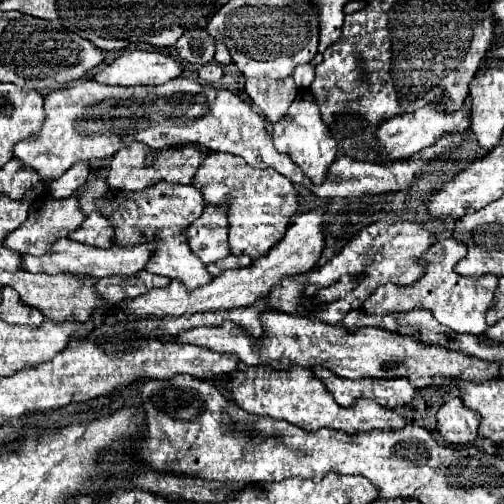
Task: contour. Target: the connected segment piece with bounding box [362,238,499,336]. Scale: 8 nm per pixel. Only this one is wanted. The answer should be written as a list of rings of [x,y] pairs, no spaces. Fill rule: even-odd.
[[[454,238],[436,242],[428,250],[428,254],[424,254],[426,274],[416,284],[410,284],[408,288],[400,288],[396,284],[384,284],[364,302],[362,308],[370,314],[392,314],[392,312],[400,312],[400,310],[426,308],[434,314],[434,318],[440,324],[448,326],[454,332],[460,332],[460,334],[466,332],[466,334],[476,334],[476,336],[484,334],[488,330],[486,314],[490,312],[490,308],[496,302],[494,296],[496,296],[499,279],[491,274],[483,275],[477,279],[456,274],[454,266],[464,256],[466,256],[464,242],[458,242]]]

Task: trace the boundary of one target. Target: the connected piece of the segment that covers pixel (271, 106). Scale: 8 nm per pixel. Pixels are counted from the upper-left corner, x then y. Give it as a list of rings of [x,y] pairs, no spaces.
[[[286,76],[284,80],[248,78],[245,91],[252,98],[252,103],[258,106],[260,114],[272,122],[280,120],[288,112],[292,100],[298,96],[292,76]]]

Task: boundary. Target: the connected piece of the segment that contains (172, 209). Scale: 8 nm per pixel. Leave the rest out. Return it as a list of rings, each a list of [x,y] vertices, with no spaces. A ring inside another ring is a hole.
[[[156,182],[140,192],[114,192],[110,198],[108,198],[108,206],[102,210],[104,214],[108,214],[112,218],[112,224],[114,224],[114,240],[118,246],[132,246],[132,244],[140,244],[140,242],[148,242],[152,240],[154,236],[158,236],[156,240],[156,252],[154,256],[150,258],[150,262],[146,264],[146,270],[152,272],[152,274],[160,274],[160,276],[166,276],[170,280],[180,280],[186,288],[198,288],[198,286],[204,286],[208,282],[212,282],[214,278],[210,276],[206,264],[202,264],[188,248],[186,244],[186,236],[184,236],[184,230],[202,214],[202,208],[204,208],[204,198],[200,192],[196,192],[194,186],[180,186],[180,184],[168,184],[168,182]]]

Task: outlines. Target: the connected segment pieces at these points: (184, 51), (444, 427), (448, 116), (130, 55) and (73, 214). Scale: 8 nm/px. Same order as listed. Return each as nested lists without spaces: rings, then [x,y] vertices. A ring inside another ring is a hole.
[[[188,30],[176,42],[176,52],[190,64],[208,64],[214,60],[214,38],[204,30]]]
[[[452,398],[440,406],[438,414],[438,432],[448,444],[468,444],[478,436],[480,416],[468,410],[460,398]]]
[[[430,102],[424,108],[420,108],[418,112],[400,114],[400,116],[394,116],[394,118],[382,122],[378,132],[376,132],[376,136],[378,136],[376,150],[386,154],[390,160],[410,158],[412,154],[420,152],[422,148],[432,146],[444,134],[466,132],[470,128],[470,116],[472,116],[472,110],[470,110],[468,104],[462,104],[462,108],[458,108],[454,112],[448,112],[448,110],[442,108],[442,102]]]
[[[134,50],[114,58],[110,64],[104,64],[92,80],[110,86],[158,86],[172,78],[178,78],[182,68],[178,60],[162,52]]]
[[[76,194],[66,198],[66,200],[54,200],[50,196],[40,196],[36,198],[36,202],[30,206],[28,212],[28,220],[16,228],[14,232],[8,234],[8,240],[4,240],[4,246],[8,246],[14,252],[20,254],[32,254],[32,256],[40,256],[44,252],[50,250],[50,246],[58,240],[68,236],[68,232],[76,230],[76,226],[80,226],[80,222],[84,220],[84,214],[78,206],[78,198]]]

